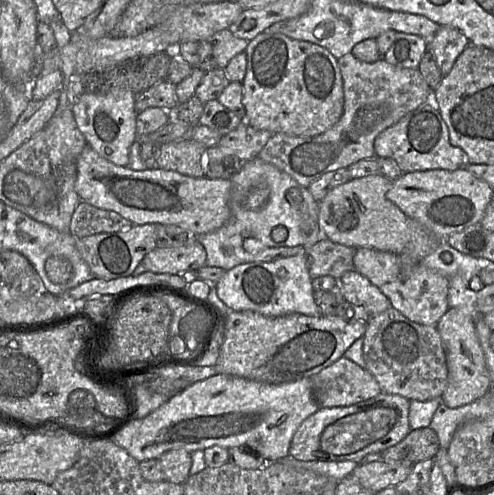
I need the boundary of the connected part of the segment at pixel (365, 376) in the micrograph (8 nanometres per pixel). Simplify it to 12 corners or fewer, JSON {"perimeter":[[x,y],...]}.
{"perimeter":[[345,356],[311,378],[319,407],[377,396],[372,374]]}

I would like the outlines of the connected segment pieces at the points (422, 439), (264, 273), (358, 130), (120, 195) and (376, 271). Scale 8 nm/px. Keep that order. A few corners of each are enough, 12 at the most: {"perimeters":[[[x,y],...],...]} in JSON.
{"perimeters":[[[413,429],[396,445],[367,455],[412,467],[435,457],[438,437],[433,429]],[[306,255],[250,262],[215,285],[234,311],[320,316]],[[337,61],[340,120],[272,134],[258,156],[309,188],[376,157],[376,137],[432,99],[418,69]],[[88,144],[75,190],[133,225],[196,237],[230,217],[231,180],[133,170]],[[359,247],[354,269],[412,322],[435,326],[449,279],[398,255]]]}

